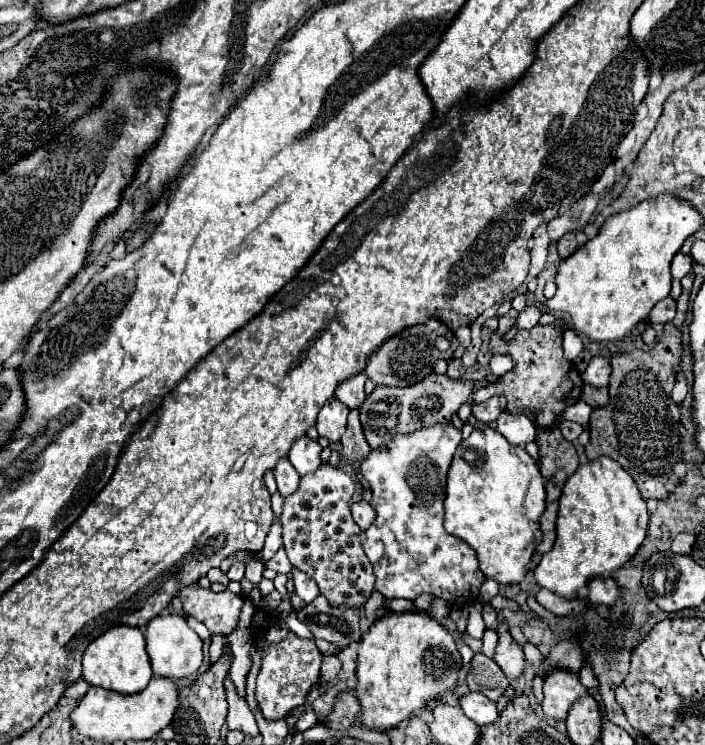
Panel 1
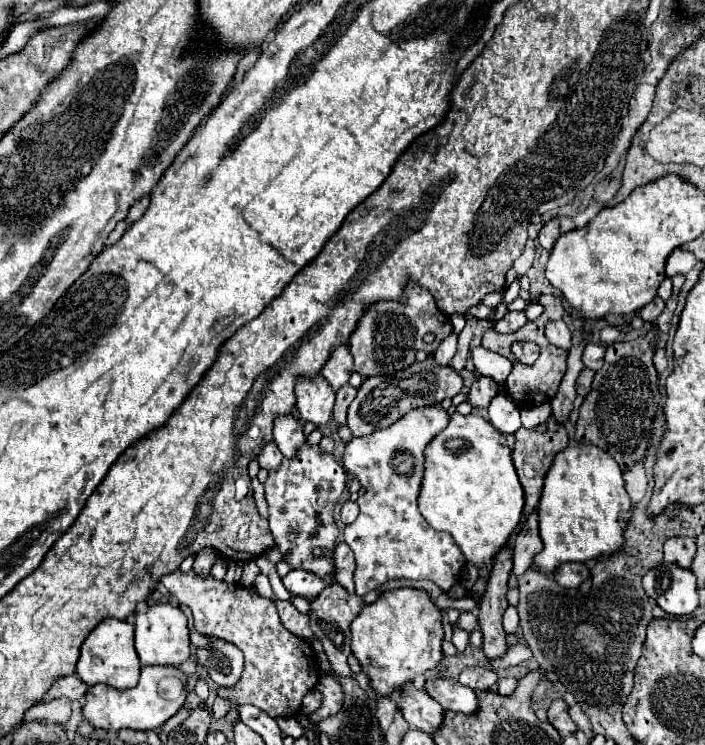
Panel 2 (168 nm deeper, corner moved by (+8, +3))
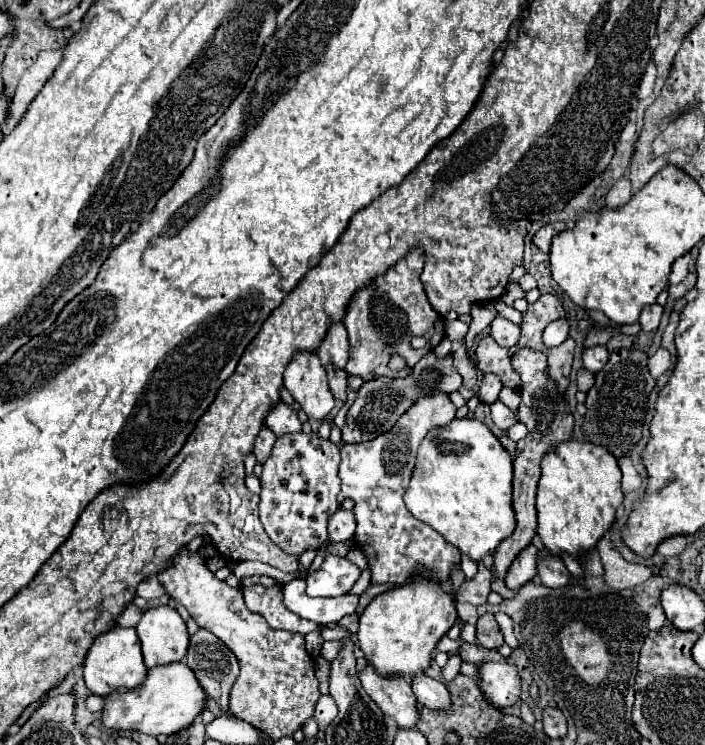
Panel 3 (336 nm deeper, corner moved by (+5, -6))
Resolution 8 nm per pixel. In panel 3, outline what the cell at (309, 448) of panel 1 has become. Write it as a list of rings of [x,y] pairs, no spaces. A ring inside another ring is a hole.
[[[282,400],[278,404],[274,404],[274,408],[270,408],[264,422],[270,422],[266,426],[272,432],[274,432],[274,426],[276,426],[276,432],[274,432],[276,436],[282,436],[282,432],[298,432],[298,430],[302,430],[302,422],[300,422],[296,410],[290,404],[282,402]],[[272,422],[276,422],[276,424],[272,424]]]

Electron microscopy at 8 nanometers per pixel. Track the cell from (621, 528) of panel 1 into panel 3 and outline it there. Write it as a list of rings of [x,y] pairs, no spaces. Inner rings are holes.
[[[566,440],[558,446],[550,448],[546,456],[542,458],[542,476],[538,482],[538,496],[536,496],[536,510],[538,510],[538,536],[544,542],[544,548],[548,552],[554,552],[556,556],[560,552],[568,552],[572,556],[580,556],[580,552],[588,552],[596,546],[596,542],[608,532],[608,528],[614,522],[616,510],[622,504],[622,490],[620,480],[622,472],[618,468],[618,462],[614,456],[592,442],[580,442],[580,440]]]

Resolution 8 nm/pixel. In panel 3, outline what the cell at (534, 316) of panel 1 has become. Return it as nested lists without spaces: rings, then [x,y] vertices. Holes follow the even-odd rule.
[[[496,316],[490,324],[490,336],[504,348],[512,348],[518,344],[518,338],[520,338],[520,328],[518,324],[502,318],[502,316]]]

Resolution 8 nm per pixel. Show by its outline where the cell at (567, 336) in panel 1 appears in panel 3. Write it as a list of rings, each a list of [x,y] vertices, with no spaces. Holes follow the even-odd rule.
[[[566,318],[554,320],[544,330],[544,344],[546,346],[558,346],[558,344],[562,344],[566,340],[566,336],[568,336],[568,330],[570,330],[570,324],[568,324]]]

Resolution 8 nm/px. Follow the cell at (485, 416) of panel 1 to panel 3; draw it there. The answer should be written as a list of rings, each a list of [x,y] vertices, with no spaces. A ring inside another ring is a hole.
[[[484,374],[484,376],[482,376],[478,394],[480,394],[480,398],[482,398],[486,404],[498,400],[500,390],[502,390],[502,382],[500,382],[500,378],[498,378],[496,374]]]

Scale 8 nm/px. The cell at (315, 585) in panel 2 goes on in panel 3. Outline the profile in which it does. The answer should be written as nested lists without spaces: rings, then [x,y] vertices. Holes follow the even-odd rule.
[[[326,556],[324,564],[306,576],[308,596],[318,598],[336,598],[352,590],[354,582],[360,578],[362,570],[352,564],[348,558]]]

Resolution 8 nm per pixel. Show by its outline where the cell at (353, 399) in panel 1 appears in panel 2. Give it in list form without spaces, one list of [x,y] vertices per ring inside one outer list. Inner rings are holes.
[[[339,347],[327,361],[327,367],[323,367],[321,371],[321,375],[335,391],[339,391],[343,385],[349,383],[351,373],[353,373],[353,359],[347,347]]]

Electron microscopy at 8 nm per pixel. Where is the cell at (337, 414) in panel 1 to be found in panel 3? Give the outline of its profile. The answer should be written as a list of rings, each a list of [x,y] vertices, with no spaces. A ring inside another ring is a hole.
[[[298,352],[288,362],[284,370],[284,388],[310,420],[322,422],[334,408],[334,396],[326,382],[326,370],[314,352]]]

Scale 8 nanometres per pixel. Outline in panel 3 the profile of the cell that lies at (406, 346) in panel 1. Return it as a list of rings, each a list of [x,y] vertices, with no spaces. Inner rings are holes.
[[[414,246],[402,260],[398,260],[398,264],[388,268],[388,272],[376,276],[370,286],[364,286],[354,292],[344,316],[344,326],[350,338],[350,360],[344,368],[348,374],[360,376],[364,382],[380,376],[406,376],[408,368],[412,368],[424,354],[432,352],[434,346],[444,338],[444,320],[430,306],[424,286],[420,282],[422,270],[424,250],[420,246]],[[412,336],[426,338],[426,346],[422,350],[414,350],[410,346]],[[392,354],[400,354],[406,360],[406,370],[392,372],[388,368],[388,360]]]

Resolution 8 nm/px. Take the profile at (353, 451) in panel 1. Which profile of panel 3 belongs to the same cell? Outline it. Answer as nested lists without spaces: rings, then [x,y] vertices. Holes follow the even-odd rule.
[[[326,364],[324,366],[326,372],[328,372],[328,384],[330,384],[330,390],[332,394],[338,398],[338,400],[346,400],[346,372],[336,368],[334,364]]]

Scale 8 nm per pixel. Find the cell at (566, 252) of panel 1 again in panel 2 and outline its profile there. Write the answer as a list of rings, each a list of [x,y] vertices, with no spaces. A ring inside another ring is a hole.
[[[551,219],[549,223],[545,223],[545,227],[541,229],[539,233],[539,243],[543,249],[551,251],[553,249],[553,243],[559,239],[559,219]]]

